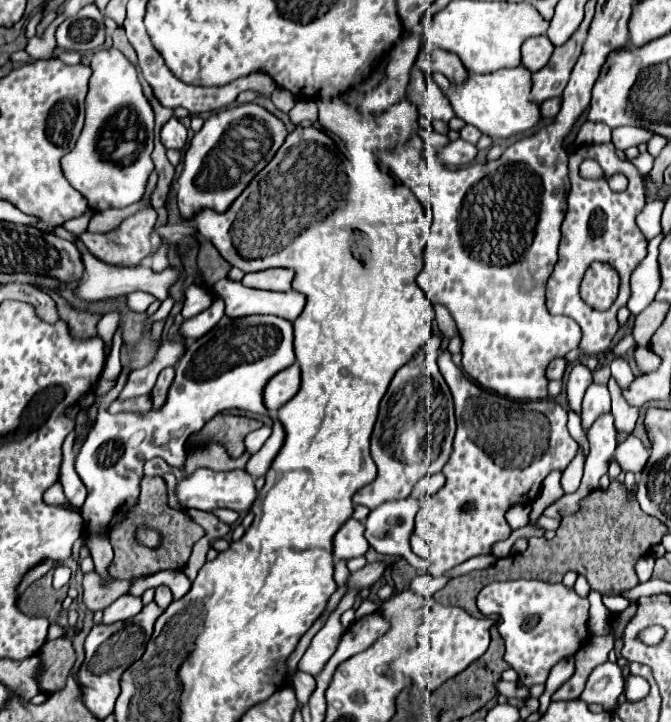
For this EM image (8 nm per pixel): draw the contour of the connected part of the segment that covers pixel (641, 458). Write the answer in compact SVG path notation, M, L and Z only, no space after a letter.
M630 435L614 453L614 457L620 467L624 471L634 471L634 473L642 473L646 463L648 463L648 449L642 445L640 439L636 439L634 435Z

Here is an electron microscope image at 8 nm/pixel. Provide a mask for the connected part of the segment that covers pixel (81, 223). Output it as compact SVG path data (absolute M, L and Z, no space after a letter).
M88 211L84 217L76 217L76 219L72 219L72 221L66 221L66 229L70 231L70 233L74 233L74 235L82 235L84 231L86 231L86 227L88 227L88 219L92 217L92 211Z

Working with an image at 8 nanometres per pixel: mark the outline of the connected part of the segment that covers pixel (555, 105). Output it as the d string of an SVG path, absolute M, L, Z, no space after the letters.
M560 97L546 99L546 101L542 103L542 115L544 115L544 117L556 117L558 111L560 111L560 105L562 105L562 99L560 99Z

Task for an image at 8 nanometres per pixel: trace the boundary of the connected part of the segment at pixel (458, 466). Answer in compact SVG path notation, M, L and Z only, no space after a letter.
M448 351L440 353L438 367L454 397L458 429L454 437L454 451L442 469L442 473L446 475L446 485L436 495L422 499L422 507L415 517L414 533L418 533L430 549L428 573L432 577L444 575L446 571L468 561L470 557L490 553L490 547L496 541L502 541L512 533L504 519L504 511L512 503L532 503L548 473L554 469L564 471L564 467L572 461L572 457L578 451L578 443L570 437L566 429L566 409L556 401L546 399L522 403L490 391L482 391L454 365L452 355Z

